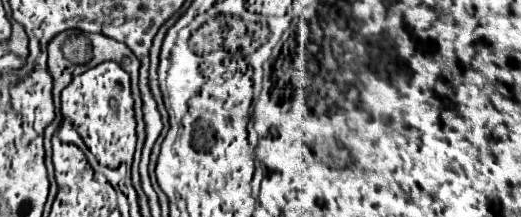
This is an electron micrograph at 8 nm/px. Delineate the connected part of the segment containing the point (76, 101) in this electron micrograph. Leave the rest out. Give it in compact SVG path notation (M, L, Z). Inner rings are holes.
M104 61L86 73L72 79L72 83L62 91L62 117L70 119L76 127L78 135L98 159L98 163L109 168L118 168L121 164L130 163L136 145L136 121L132 109L132 93L130 93L130 77L128 73L112 61ZM118 153L122 155L118 161Z

